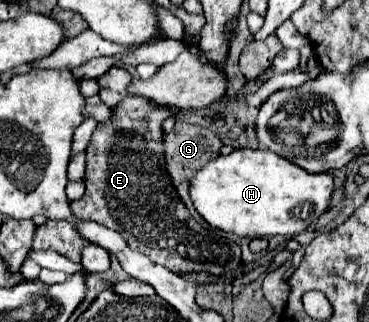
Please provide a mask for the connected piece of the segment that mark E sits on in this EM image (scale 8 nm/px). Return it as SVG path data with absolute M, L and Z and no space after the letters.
M128 96L114 110L114 120L110 124L98 124L94 132L94 140L90 140L86 148L86 194L80 200L70 202L70 210L78 220L96 222L106 228L116 230L130 244L130 248L148 256L152 262L166 266L174 274L224 274L238 268L242 250L240 246L224 236L222 232L210 232L200 226L194 216L188 212L186 204L178 196L170 174L166 172L164 157L162 123L168 116L174 116L170 108L162 108L160 104L150 104L144 96Z

